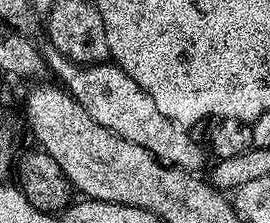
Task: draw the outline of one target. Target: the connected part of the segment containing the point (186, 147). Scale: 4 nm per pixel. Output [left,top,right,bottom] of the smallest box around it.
[46,50,203,173]

